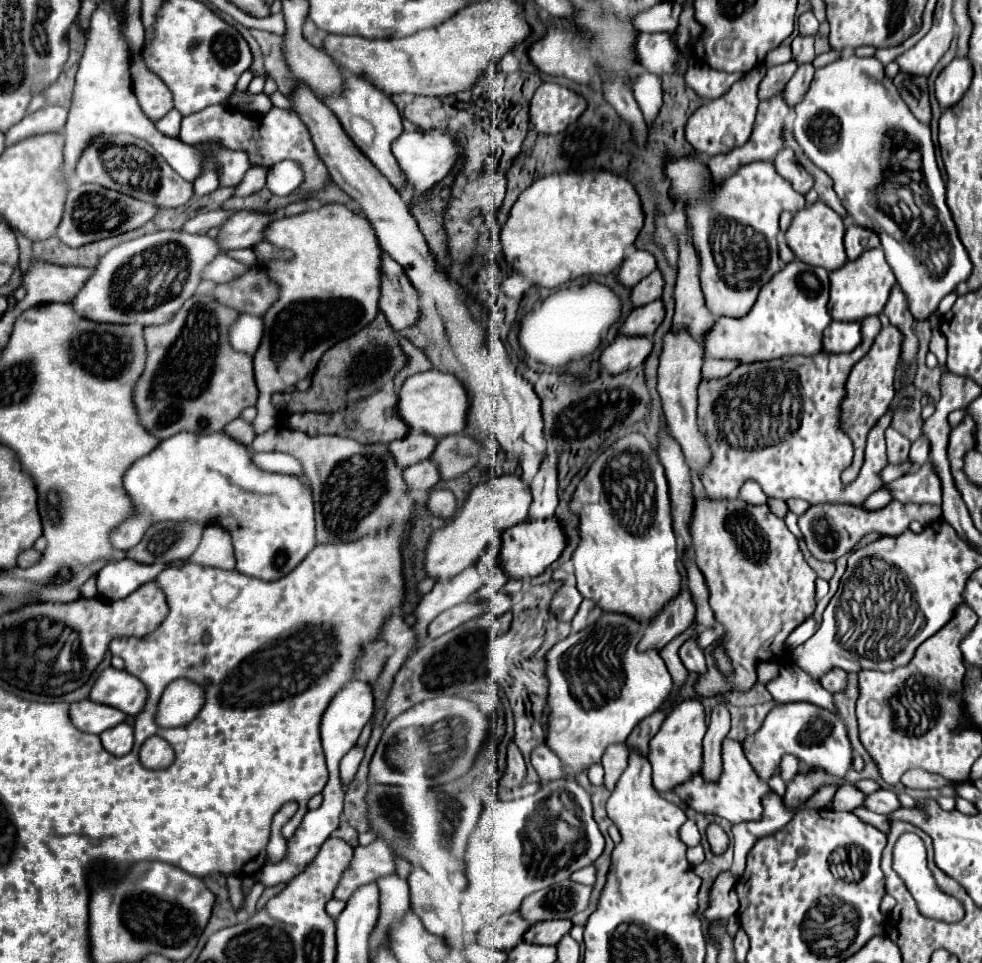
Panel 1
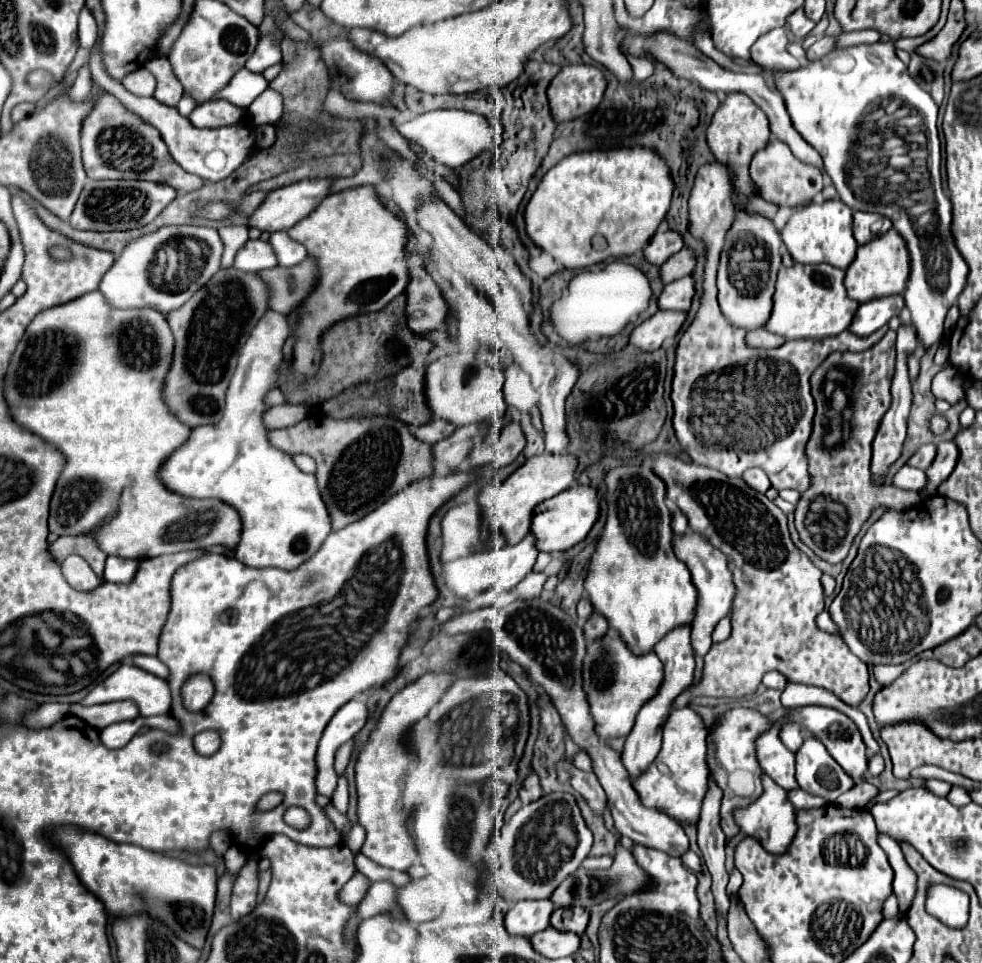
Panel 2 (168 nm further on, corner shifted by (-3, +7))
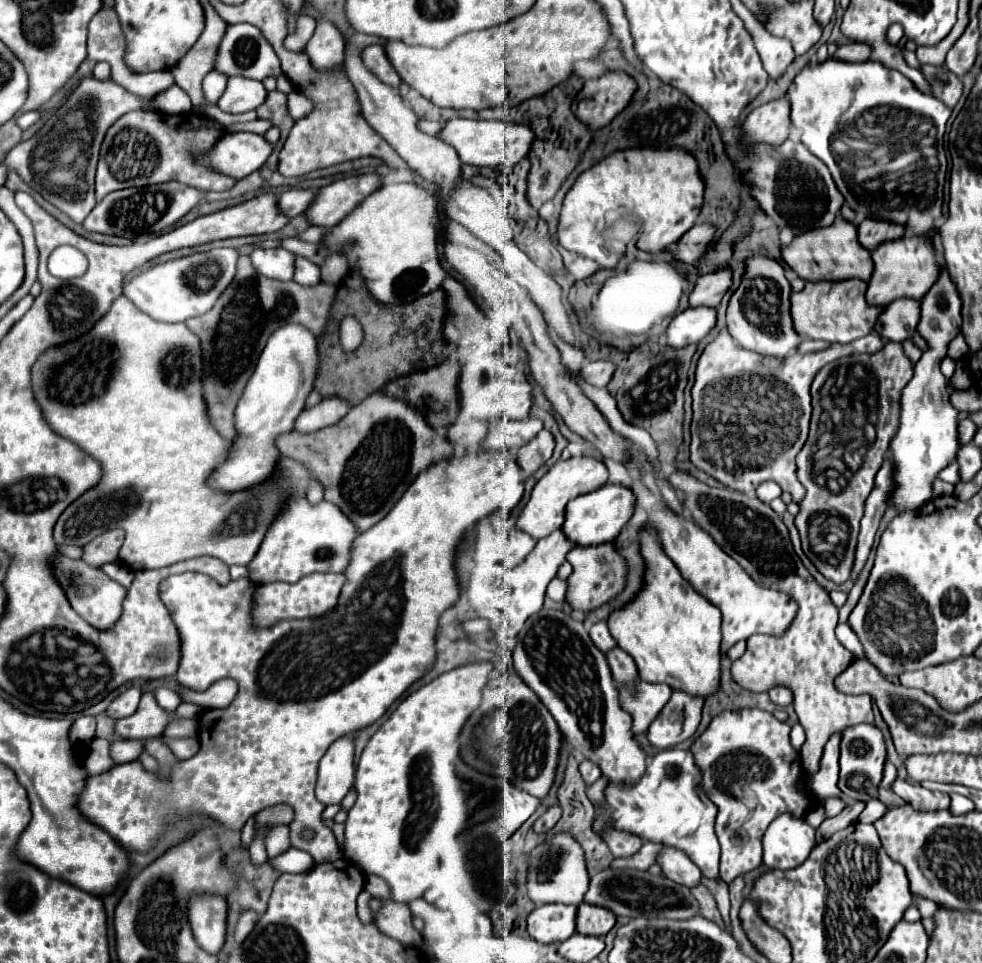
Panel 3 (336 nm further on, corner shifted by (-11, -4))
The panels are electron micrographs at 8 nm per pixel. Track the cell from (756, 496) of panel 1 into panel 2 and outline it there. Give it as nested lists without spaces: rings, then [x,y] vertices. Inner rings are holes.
[[[748,469],[748,471],[742,475],[742,479],[744,479],[752,489],[756,489],[756,491],[760,491],[760,493],[766,493],[766,491],[770,489],[770,481],[768,481],[768,477],[766,477],[766,473],[764,473],[762,469]]]

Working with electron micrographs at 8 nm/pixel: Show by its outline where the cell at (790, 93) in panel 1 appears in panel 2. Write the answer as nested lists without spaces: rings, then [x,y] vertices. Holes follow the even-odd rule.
[[[822,37],[806,51],[806,57],[808,61],[818,61],[824,55],[828,55],[832,49],[834,49],[834,37]]]

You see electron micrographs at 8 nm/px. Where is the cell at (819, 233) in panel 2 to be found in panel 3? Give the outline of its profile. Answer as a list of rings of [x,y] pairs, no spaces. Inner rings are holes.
[[[840,214],[836,216],[832,226],[816,228],[816,230],[810,230],[810,232],[796,236],[790,246],[782,248],[782,260],[806,282],[846,280],[846,278],[870,280],[872,270],[874,270],[870,250],[866,250],[858,242],[856,226],[852,222],[846,222]]]

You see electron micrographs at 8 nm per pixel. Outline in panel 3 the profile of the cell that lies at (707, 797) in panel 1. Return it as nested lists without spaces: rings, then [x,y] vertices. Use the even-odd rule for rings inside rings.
[[[778,816],[764,834],[764,864],[772,870],[800,866],[816,846],[816,830],[794,816]]]

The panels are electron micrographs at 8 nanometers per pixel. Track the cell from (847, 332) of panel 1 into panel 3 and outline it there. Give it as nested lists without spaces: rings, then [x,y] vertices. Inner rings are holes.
[[[900,298],[884,308],[876,324],[876,332],[880,334],[882,340],[902,342],[914,336],[918,320],[920,320],[920,302],[912,298]]]

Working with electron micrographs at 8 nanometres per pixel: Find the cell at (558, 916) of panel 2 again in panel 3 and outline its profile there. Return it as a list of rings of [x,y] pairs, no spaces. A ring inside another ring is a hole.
[[[582,902],[578,906],[576,930],[580,934],[606,936],[614,924],[616,924],[616,914],[610,912],[608,908],[598,908],[598,906],[588,904],[588,902]]]

